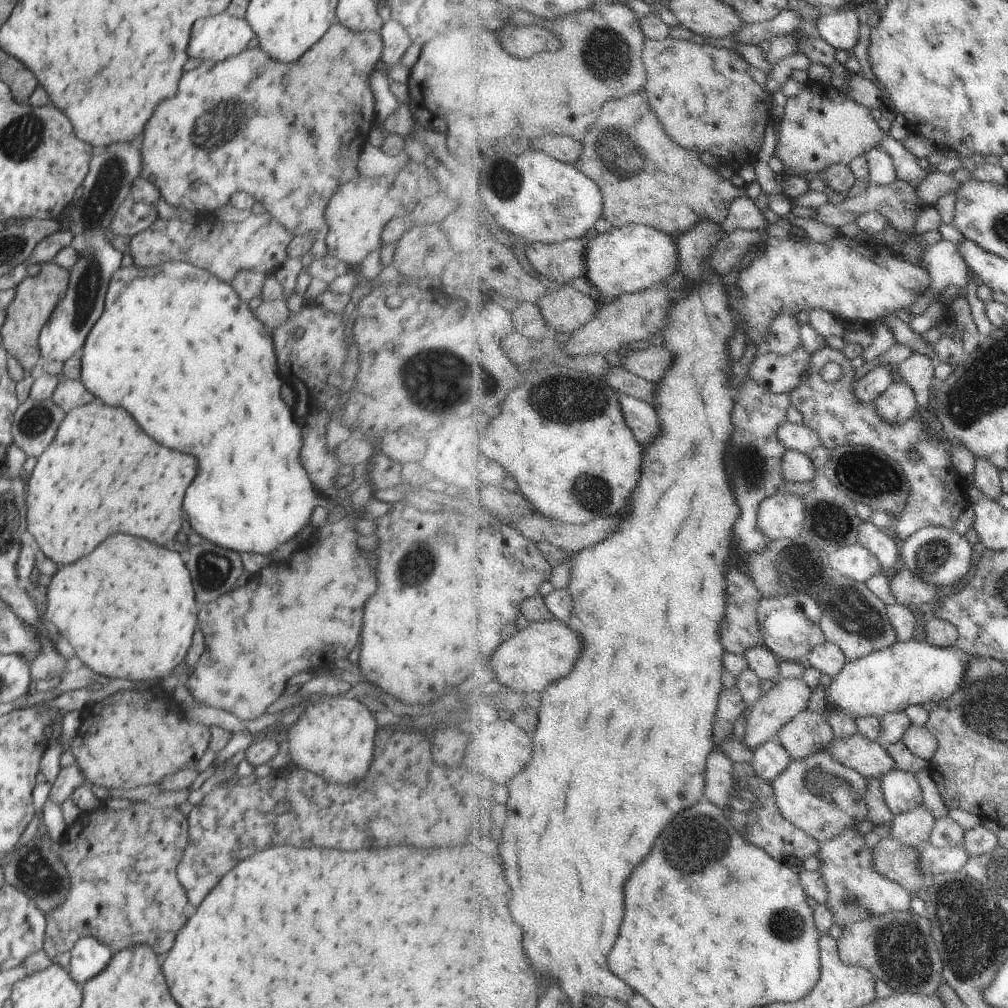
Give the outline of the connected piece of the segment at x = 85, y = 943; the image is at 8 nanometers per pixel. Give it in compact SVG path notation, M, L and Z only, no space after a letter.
M82 937L71 950L67 970L71 980L82 987L86 981L97 977L111 961L113 952L94 937Z

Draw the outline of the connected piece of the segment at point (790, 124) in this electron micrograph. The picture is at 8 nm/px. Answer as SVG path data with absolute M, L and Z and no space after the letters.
M809 82L798 96L788 97L785 115L781 120L776 121L775 125L779 133L776 156L786 166L799 173L827 171L830 167L840 163L851 165L858 157L878 148L883 141L884 133L888 133L880 128L880 124L872 116L872 109L869 106L840 92L832 84L824 85L820 82Z

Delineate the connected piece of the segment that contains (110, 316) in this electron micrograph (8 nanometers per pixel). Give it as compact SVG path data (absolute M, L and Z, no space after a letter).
M166 261L164 264L146 268L132 264L128 267L120 266L112 273L102 314L90 329L81 350L79 380L104 404L122 406L124 410L128 410L134 416L134 420L140 424L140 428L154 440L166 444L168 448L174 448L174 450L180 450L198 458L198 474L194 482L190 484L190 488L186 490L184 508L182 508L190 520L190 526L198 534L204 534L206 540L218 544L219 547L224 546L239 553L270 554L272 550L288 542L294 534L298 534L308 524L316 506L327 505L326 499L315 492L304 466L300 464L302 434L300 434L300 426L294 420L292 410L282 400L282 390L280 390L282 382L278 378L276 362L277 356L271 331L257 319L248 304L238 296L229 282L221 281L217 276L206 272L206 269L198 268L186 261Z

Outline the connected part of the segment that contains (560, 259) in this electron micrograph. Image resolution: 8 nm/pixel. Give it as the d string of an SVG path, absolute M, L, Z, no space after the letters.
M568 239L561 243L528 243L527 263L561 286L588 275L588 240Z

